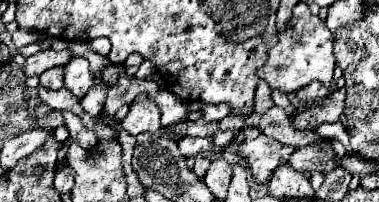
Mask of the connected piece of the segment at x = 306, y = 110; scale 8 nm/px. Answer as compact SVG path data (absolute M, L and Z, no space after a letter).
M342 87L322 99L308 101L308 105L302 107L296 93L290 93L288 99L294 107L292 127L298 131L316 131L316 127L322 123L336 123L344 111L344 97L346 89Z

